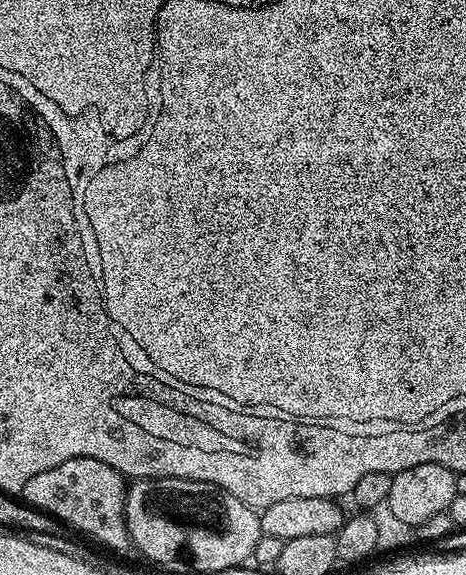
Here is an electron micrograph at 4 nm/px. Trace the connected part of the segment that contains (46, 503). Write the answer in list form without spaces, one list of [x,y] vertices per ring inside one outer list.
[[[66,459],[66,463],[58,463],[58,467],[50,467],[50,471],[42,471],[42,475],[34,475],[26,483],[22,500],[24,504],[40,510],[41,513],[55,517],[69,530],[77,529],[88,537],[93,537],[100,545],[108,549],[129,548],[130,538],[126,519],[124,518],[124,501],[128,498],[126,478],[124,474],[114,471],[106,463],[98,463],[98,459]]]

